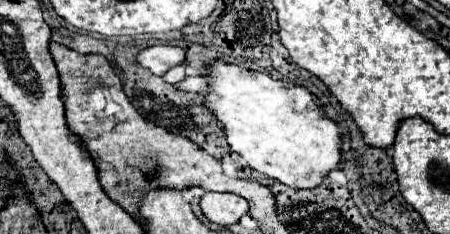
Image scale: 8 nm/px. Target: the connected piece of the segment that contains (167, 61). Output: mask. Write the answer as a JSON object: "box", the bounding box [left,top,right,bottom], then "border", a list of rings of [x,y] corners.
{"box":[136,45,184,77],"border":[[[154,45],[146,47],[136,55],[136,63],[148,69],[150,73],[162,77],[168,69],[180,65],[184,61],[184,51],[172,45]]]}

